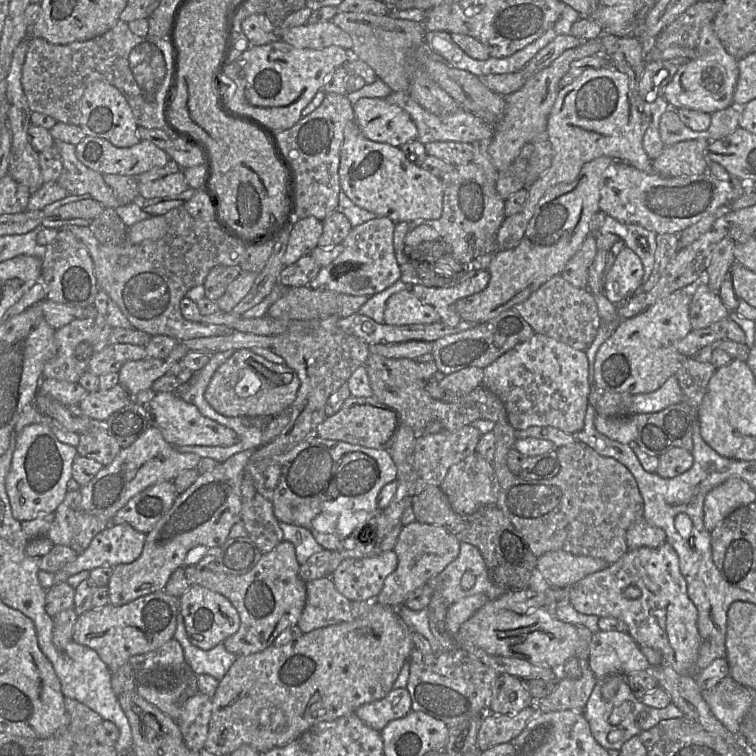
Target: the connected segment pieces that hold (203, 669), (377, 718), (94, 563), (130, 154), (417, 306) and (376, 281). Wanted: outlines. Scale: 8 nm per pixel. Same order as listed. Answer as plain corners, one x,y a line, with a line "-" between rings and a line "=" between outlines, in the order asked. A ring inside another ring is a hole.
179,611
174,639
181,644
185,660
196,675
208,674
220,681
238,657
227,651
223,643
209,650
193,645
188,639
184,619
=
393,688
383,699
356,709
356,716
368,727
381,732
391,721
403,718
411,710
411,697
406,688
=
110,524
94,536
88,548
54,575
56,583
81,571
102,566
115,567
135,561
142,553
146,534
130,524
=
86,136
75,146
77,159
102,174
138,176
165,166
171,158
152,142
140,140
127,148
114,146
104,138
=
410,288
394,293
386,302
384,323
392,326
427,325
440,322
431,305
421,302
=
377,217
352,228
342,242
342,253
329,265
321,268
309,287
352,296
373,296
400,280
393,237
396,223
386,217

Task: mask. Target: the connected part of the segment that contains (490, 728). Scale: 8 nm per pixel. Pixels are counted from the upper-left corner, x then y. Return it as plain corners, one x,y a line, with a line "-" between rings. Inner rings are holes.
533,705
514,714
485,713
477,735
480,751
508,742
518,736
537,712

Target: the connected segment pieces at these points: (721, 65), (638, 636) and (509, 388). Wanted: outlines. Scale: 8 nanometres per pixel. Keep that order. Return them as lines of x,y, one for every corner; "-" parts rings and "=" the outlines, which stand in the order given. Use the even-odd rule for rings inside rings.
713,22
701,28
697,52
695,58
680,65
672,80
664,88
664,99
673,109
687,108
708,114
732,106
739,76
738,60
724,49
714,32
=
668,542
657,548
628,550
618,561
587,575
568,590
567,601
579,613
622,620
627,626
627,633
639,647
657,650
662,656
662,664
669,665
678,674
693,674
693,665
701,645
697,628
698,611
688,597
679,557
-
630,585
640,589
639,598
624,597
623,591
=
535,333
483,370
482,385
501,399
508,421
514,429
552,426
569,434
583,429
590,393
586,351

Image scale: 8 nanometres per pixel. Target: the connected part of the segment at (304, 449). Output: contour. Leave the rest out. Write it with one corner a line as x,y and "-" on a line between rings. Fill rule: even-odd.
318,436
299,443
284,454
266,458
260,464
253,464
249,458
244,475
245,472
251,475
256,490
272,503
274,515
280,523
309,529
316,542
331,552
351,550
354,547
350,546
361,543
317,532
313,528
314,518
321,512
335,512
340,517
341,506
347,506
347,503
373,514
381,489
397,479
397,467
388,450
366,448
-
271,467
278,467
279,479
275,487
269,489
265,484
265,471

